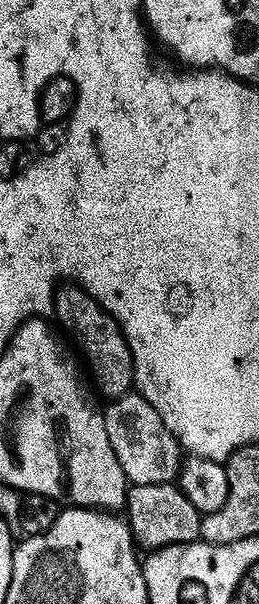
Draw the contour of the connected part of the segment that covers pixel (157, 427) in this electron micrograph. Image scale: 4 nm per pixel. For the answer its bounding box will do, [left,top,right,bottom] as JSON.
[103,393,185,487]

